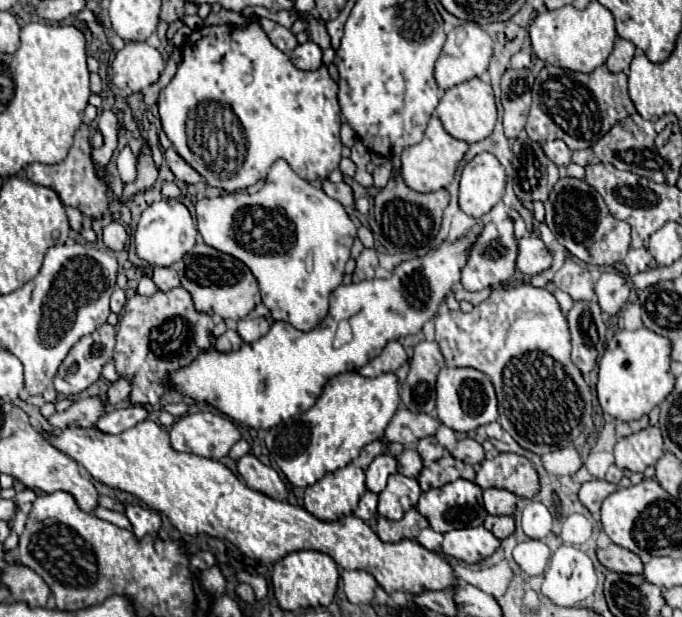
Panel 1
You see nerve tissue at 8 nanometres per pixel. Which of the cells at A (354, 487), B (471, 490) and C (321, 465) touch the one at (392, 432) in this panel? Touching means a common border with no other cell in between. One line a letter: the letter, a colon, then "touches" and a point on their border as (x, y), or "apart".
A: apart
B: apart
C: touches (390, 419)

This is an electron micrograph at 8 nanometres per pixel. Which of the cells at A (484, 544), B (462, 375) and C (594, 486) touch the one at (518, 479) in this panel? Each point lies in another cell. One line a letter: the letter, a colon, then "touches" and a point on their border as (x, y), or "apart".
A: apart
B: apart
C: apart

